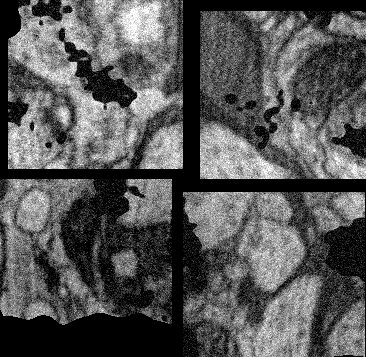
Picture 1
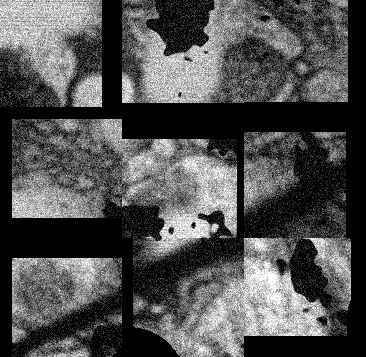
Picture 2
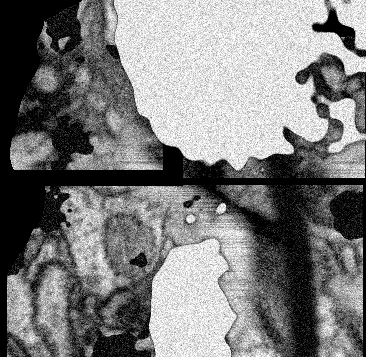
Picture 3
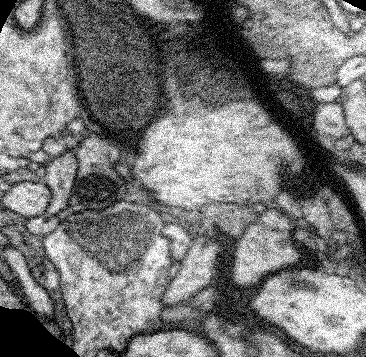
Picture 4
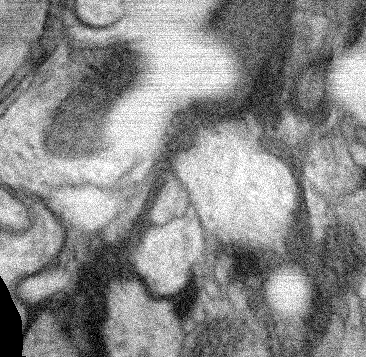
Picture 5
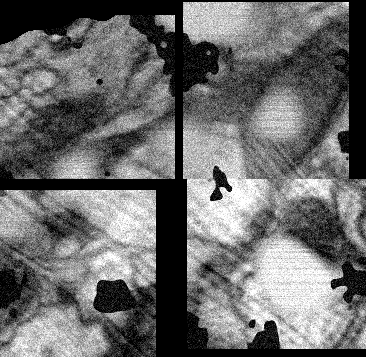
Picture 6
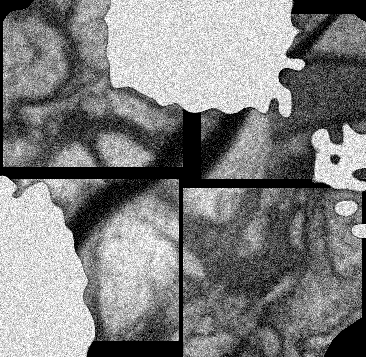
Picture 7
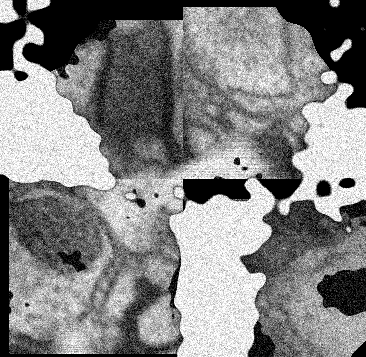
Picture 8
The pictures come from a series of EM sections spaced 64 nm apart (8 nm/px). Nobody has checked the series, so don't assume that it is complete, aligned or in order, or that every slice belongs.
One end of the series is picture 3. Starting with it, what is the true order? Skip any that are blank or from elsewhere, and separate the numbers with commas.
3, 1, 5, 6, 4, 7, 8, 2

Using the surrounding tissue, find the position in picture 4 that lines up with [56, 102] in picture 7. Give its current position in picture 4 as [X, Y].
[209, 334]

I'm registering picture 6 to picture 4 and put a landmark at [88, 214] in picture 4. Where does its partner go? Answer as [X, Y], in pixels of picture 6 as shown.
[320, 243]

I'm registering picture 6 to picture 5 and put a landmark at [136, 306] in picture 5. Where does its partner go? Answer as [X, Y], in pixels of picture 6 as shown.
[82, 339]

